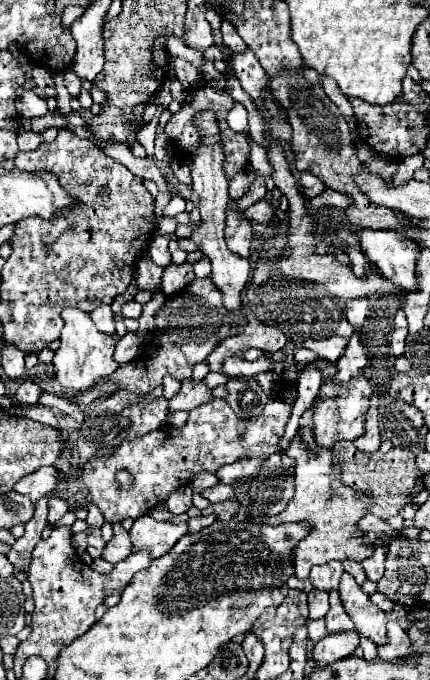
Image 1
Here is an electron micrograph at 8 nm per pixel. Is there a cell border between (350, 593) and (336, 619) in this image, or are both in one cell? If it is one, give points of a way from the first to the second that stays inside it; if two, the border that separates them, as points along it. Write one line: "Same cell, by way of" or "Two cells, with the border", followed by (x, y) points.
Two cells, with the border (338, 589), (344, 609), (347, 611), (347, 614), (349, 614), (349, 616), (352, 618), (352, 621), (355, 623), (354, 630)

